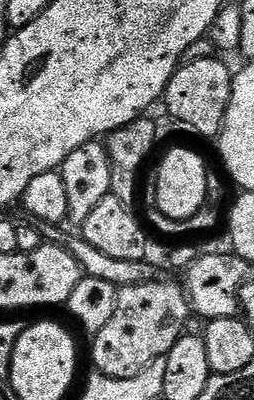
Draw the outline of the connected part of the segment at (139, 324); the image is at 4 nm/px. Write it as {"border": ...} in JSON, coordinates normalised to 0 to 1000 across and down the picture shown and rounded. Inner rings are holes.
{"border":[[[614,695],[598,705],[567,705],[563,713],[504,713],[469,718],[457,745],[457,775],[441,785],[425,815],[409,825],[366,833],[370,873],[354,890],[370,898],[366,918],[406,930],[425,945],[535,945],[551,925],[583,925],[598,905],[642,898],[693,865],[693,855],[736,828],[732,808],[756,793],[748,750],[732,743],[728,718],[713,708],[681,710],[669,700]]]}

